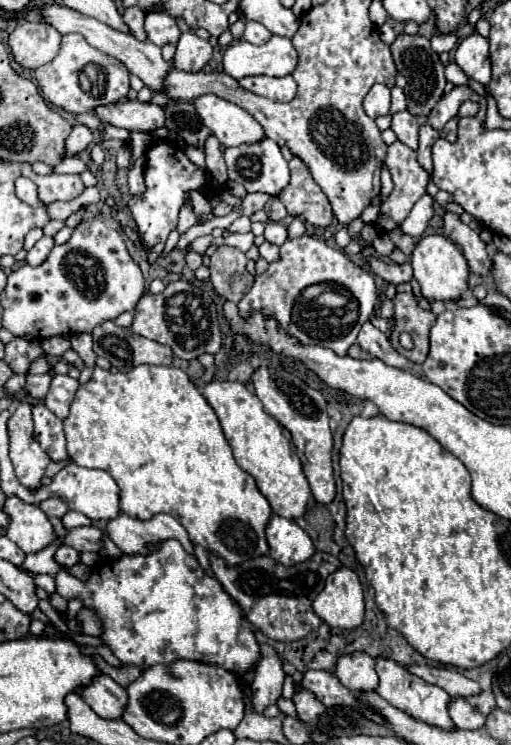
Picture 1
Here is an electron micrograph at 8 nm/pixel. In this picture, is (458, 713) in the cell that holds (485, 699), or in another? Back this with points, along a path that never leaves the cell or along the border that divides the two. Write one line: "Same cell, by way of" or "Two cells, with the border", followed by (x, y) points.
Two cells, with the border (466, 699), (470, 706), (473, 706), (474, 708), (476, 708), (476, 710), (479, 710), (485, 717), (487, 717)

